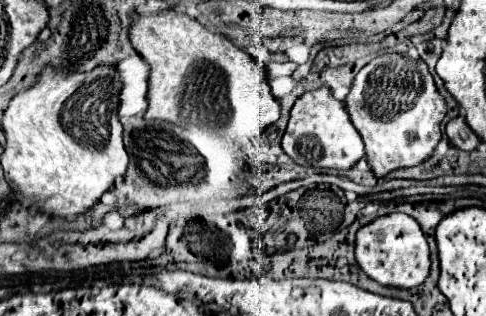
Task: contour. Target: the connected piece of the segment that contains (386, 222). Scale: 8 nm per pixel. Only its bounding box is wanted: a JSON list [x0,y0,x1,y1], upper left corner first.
[356,212,430,288]

